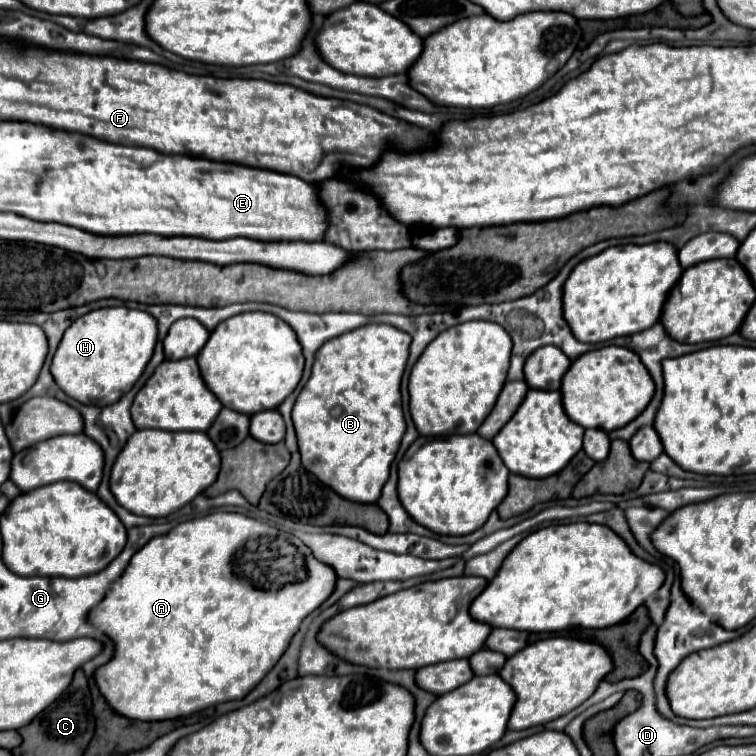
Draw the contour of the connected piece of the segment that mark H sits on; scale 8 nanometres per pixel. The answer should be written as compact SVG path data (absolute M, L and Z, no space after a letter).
M127 307L95 309L65 331L51 363L51 375L75 401L105 407L131 391L149 363L155 343L157 321L153 315Z

